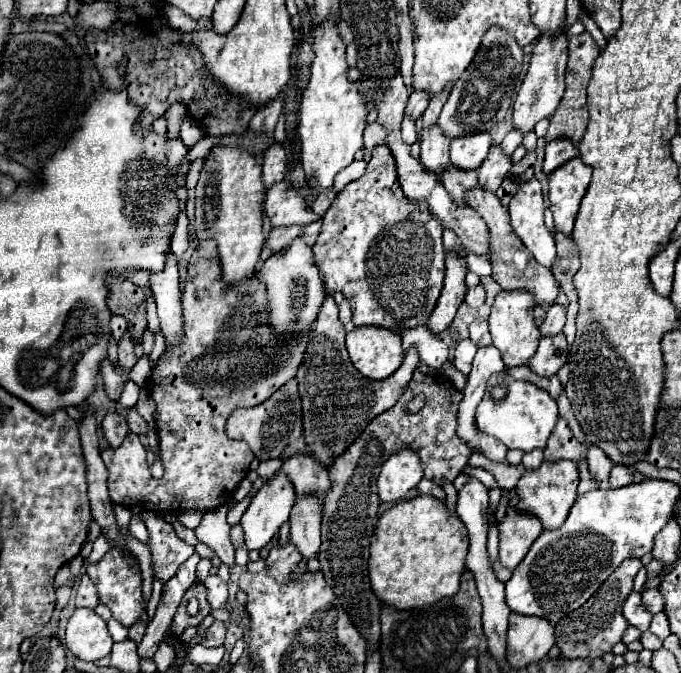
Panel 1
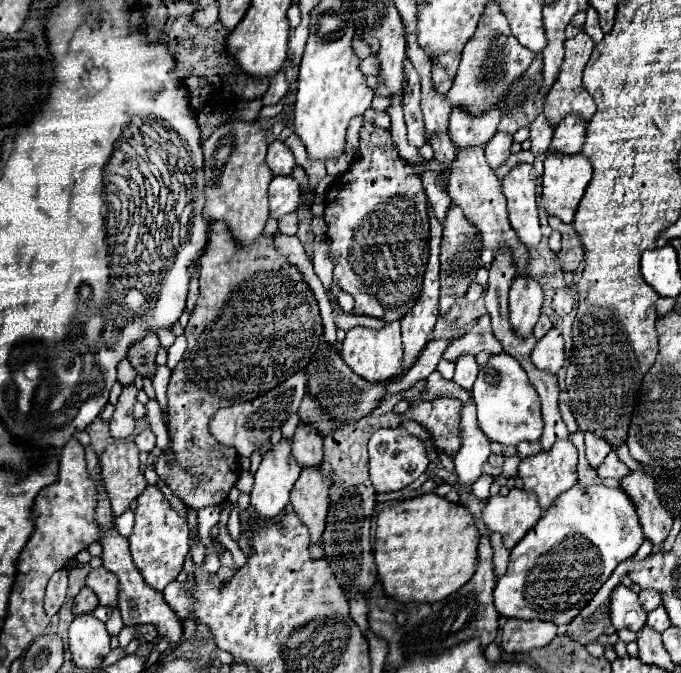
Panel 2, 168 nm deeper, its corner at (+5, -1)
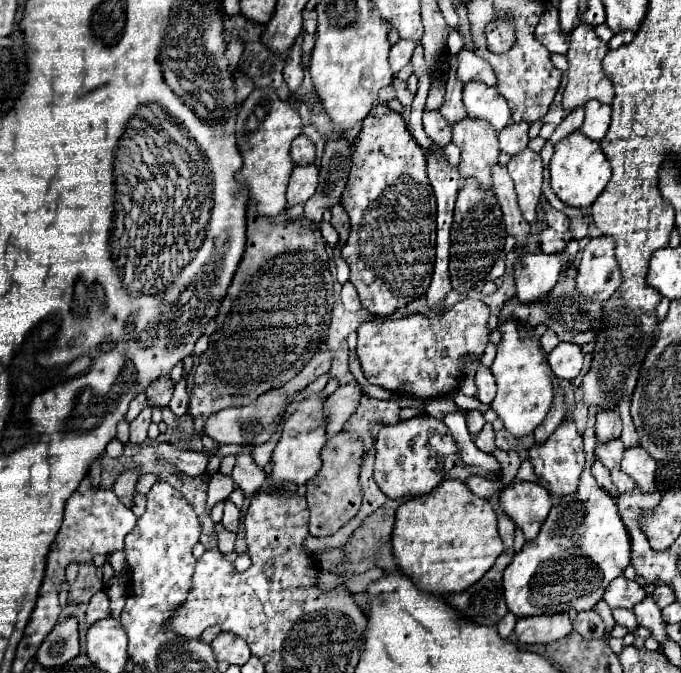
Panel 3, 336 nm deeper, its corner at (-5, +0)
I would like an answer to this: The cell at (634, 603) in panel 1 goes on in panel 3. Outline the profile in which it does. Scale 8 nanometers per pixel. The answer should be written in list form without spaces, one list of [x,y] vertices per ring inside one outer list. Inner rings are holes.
[[[624,577],[614,579],[604,593],[604,601],[610,609],[634,609],[634,605],[644,601],[644,597],[646,591],[636,581],[626,581]]]

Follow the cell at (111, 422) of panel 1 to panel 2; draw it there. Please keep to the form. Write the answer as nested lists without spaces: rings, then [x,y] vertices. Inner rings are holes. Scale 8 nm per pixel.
[[[128,386],[122,390],[120,394],[120,400],[116,404],[116,410],[114,410],[114,416],[112,416],[112,422],[110,422],[110,434],[114,438],[128,438],[134,434],[134,402],[136,402],[136,394],[138,394],[138,388],[136,386]]]

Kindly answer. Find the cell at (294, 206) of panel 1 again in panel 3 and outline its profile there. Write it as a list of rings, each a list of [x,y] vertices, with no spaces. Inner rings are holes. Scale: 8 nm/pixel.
[[[298,165],[298,167],[294,167],[294,171],[290,175],[288,191],[286,191],[288,207],[306,203],[314,195],[316,187],[318,187],[318,169],[314,165],[306,165],[306,167]]]

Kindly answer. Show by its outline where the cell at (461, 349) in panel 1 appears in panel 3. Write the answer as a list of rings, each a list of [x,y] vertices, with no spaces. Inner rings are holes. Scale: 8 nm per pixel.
[[[484,365],[478,367],[476,375],[474,375],[474,383],[478,387],[478,399],[486,405],[492,403],[494,395],[496,395],[496,383],[494,383],[494,377],[492,377],[492,371]]]

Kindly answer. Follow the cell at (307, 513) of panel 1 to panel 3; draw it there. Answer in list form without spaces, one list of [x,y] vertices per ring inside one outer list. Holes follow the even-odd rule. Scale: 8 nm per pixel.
[[[336,435],[322,447],[322,469],[306,483],[306,501],[310,509],[310,535],[328,537],[344,527],[360,509],[362,491],[358,483],[362,463],[362,443],[350,435]]]

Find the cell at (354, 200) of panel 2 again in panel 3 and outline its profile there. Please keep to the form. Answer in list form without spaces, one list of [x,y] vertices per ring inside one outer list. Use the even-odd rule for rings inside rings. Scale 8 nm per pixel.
[[[374,107],[362,123],[352,153],[352,169],[342,193],[342,207],[350,217],[350,237],[342,247],[342,259],[350,265],[350,283],[358,289],[362,307],[372,315],[388,317],[396,309],[422,297],[432,281],[436,255],[436,199],[426,175],[426,155],[412,139],[400,113],[390,107]],[[380,247],[406,247],[400,251],[380,251]]]

